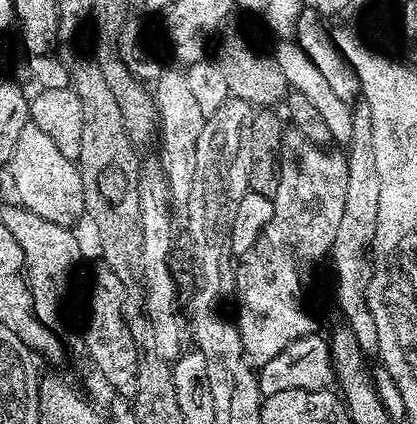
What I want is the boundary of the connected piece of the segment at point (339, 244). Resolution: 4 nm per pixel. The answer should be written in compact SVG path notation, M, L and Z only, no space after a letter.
M359 103L351 110L351 139L346 142L347 170L349 183L345 183L345 212L341 214L341 223L337 226L337 235L333 239L329 250L329 262L335 268L335 301L343 312L346 328L350 329L353 339L361 347L361 351L368 355L378 354L379 343L377 337L377 322L373 319L373 311L369 311L367 302L367 288L371 282L371 248L373 239L377 235L377 199L381 178L377 176L377 163L373 160L373 131L371 130L371 116L366 103Z

